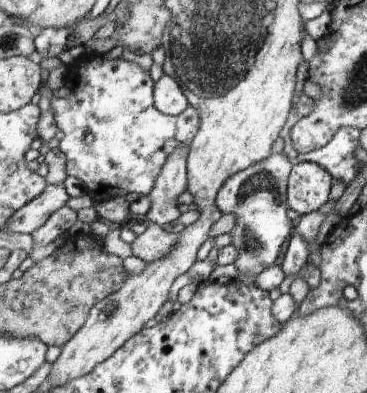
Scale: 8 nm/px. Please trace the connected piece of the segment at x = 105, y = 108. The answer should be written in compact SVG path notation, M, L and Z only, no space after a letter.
M93 46L89 48L88 52L83 54L80 58L76 59L72 66L69 67L66 84L63 88L54 91L51 98L51 107L55 119L55 124L64 132L64 137L60 142L60 147L65 151L68 156L68 174L73 175L82 180L89 195L94 201L111 200L117 196L127 196L127 194L145 194L151 196L155 190L158 178L162 175L162 170L170 160L170 156L178 151L181 147L191 147L202 130L202 116L198 108L192 105L180 115L168 115L164 113L156 104L156 83L151 78L151 72L145 70L141 64L125 60L120 54L119 58L113 58L109 53L111 46L107 49Z

